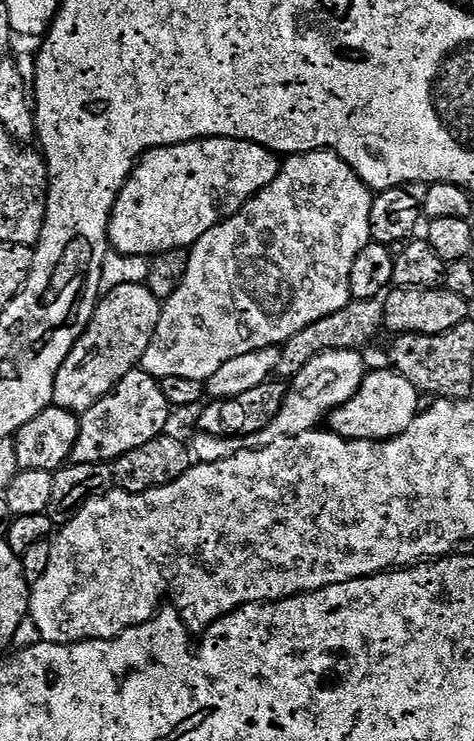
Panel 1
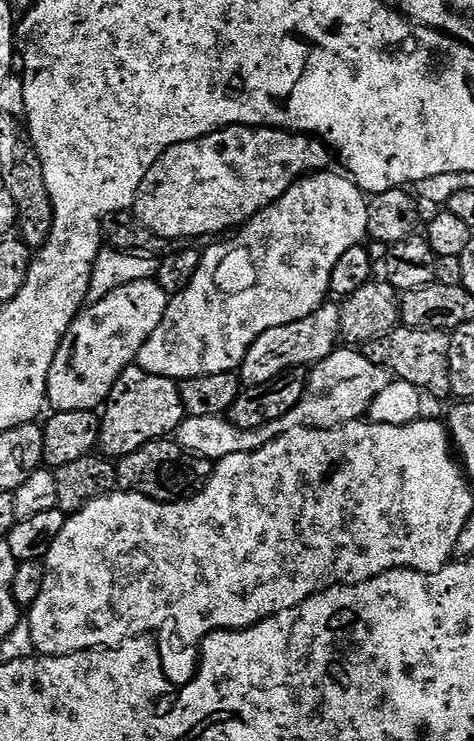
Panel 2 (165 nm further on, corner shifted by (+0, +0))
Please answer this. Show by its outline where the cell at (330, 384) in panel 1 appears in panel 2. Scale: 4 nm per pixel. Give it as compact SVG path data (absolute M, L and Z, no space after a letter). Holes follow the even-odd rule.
M340 346L307 373L303 396L282 418L258 430L247 432L235 428L224 416L210 418L185 416L176 427L174 439L176 444L182 446L182 450L186 450L190 455L215 462L230 454L242 454L249 449L255 450L266 446L274 438L295 428L337 428L339 424L359 420L367 413L370 402L382 390L386 390L389 383L388 369L374 366L374 362L365 358L363 351Z

